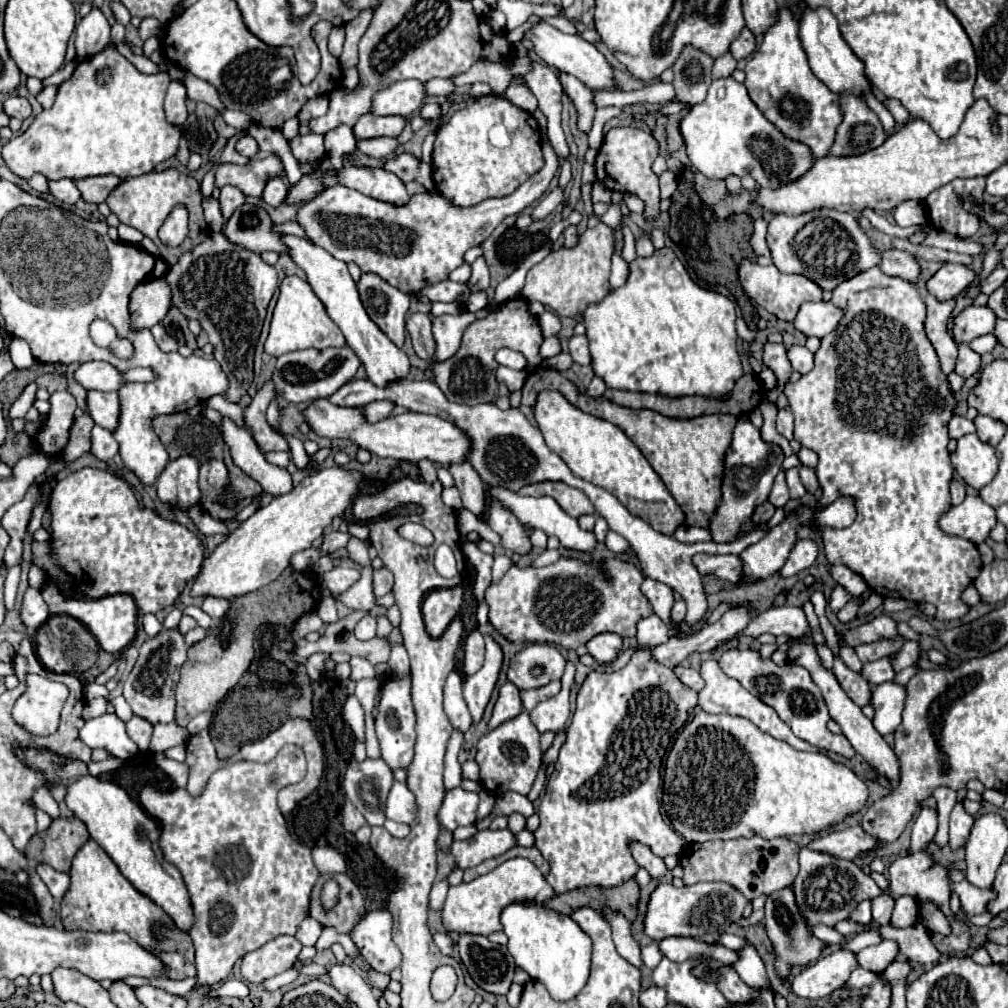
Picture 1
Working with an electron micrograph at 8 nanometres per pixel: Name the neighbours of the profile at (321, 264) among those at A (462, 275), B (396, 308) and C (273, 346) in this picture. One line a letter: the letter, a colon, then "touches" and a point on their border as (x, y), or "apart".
A: apart
B: touches (373, 320)
C: touches (326, 310)

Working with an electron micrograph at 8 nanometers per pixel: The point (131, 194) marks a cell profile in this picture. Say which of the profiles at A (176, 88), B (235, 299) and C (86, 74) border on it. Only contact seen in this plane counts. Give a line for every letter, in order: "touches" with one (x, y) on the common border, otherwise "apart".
A: apart
B: touches (191, 248)
C: touches (138, 175)

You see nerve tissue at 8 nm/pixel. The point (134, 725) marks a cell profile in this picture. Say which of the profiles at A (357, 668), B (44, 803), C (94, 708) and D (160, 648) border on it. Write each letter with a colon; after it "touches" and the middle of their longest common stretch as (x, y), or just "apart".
A: apart
B: apart
C: apart
D: touches (144, 718)

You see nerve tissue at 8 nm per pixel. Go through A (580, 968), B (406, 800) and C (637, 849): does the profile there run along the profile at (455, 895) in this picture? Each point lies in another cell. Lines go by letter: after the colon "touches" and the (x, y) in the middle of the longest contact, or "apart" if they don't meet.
A: touches (513, 902)
B: apart
C: apart

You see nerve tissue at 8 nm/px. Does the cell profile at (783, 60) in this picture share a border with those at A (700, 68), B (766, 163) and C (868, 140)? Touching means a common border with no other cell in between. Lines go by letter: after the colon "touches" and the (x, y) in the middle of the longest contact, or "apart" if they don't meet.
A: apart
B: touches (774, 124)
C: touches (837, 126)

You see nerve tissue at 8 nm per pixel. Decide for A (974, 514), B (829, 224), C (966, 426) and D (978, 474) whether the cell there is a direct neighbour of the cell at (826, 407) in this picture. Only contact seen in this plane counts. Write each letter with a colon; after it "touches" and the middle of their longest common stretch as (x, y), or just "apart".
A: touches (952, 534)
B: touches (854, 275)
C: touches (947, 426)
D: touches (951, 462)

